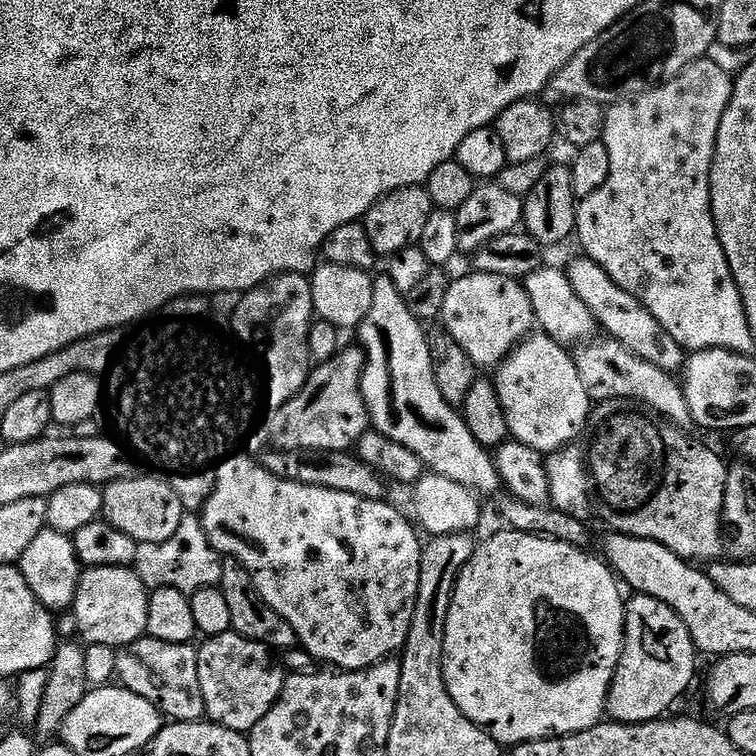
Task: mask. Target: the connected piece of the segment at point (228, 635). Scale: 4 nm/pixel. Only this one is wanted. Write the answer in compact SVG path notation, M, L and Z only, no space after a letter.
M229 630L222 633L220 636L210 636L203 641L204 645L199 645L196 657L198 658L198 682L202 686L202 698L204 699L204 711L206 713L207 719L214 724L221 724L223 728L229 728L235 732L243 732L245 734L251 733L254 725L258 722L262 722L262 718L266 718L266 714L270 714L270 710L274 706L274 702L278 702L278 698L282 694L284 689L284 681L286 679L286 671L275 660L272 655L274 655L273 649L266 644L259 644L256 640L247 640L245 636L240 635L239 632L235 630Z

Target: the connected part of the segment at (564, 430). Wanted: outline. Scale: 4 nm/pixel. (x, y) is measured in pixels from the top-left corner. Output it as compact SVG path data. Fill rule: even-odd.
M532 334L521 340L495 369L494 383L506 414L509 437L542 454L557 452L579 441L588 416L590 420L594 412L594 402L586 394L582 378L578 378L573 353L543 334Z

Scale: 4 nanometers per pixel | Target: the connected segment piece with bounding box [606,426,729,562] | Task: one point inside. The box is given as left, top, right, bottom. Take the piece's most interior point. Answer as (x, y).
(686, 516)

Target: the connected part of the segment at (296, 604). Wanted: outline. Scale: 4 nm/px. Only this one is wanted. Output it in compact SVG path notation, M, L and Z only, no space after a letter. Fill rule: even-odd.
M232 456L224 460L216 468L216 485L208 501L202 509L202 521L209 541L216 551L225 557L237 560L250 575L258 594L296 631L299 647L305 648L316 660L325 660L325 665L335 666L340 670L356 672L360 668L373 668L381 660L395 657L403 649L410 622L414 618L414 606L418 598L420 585L420 563L422 562L422 540L416 537L417 529L413 521L408 520L395 508L384 500L367 500L358 498L342 490L319 488L309 484L299 484L278 478L268 472L263 463L251 460L248 456Z

